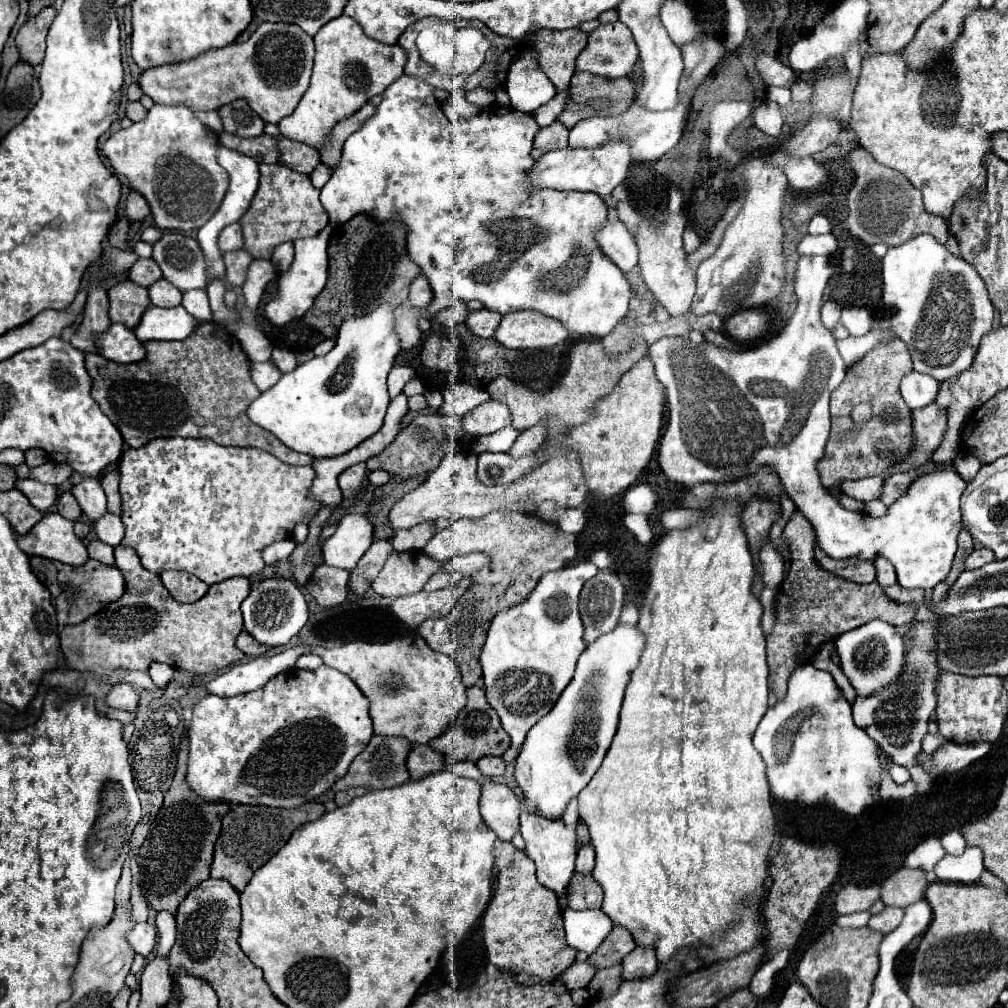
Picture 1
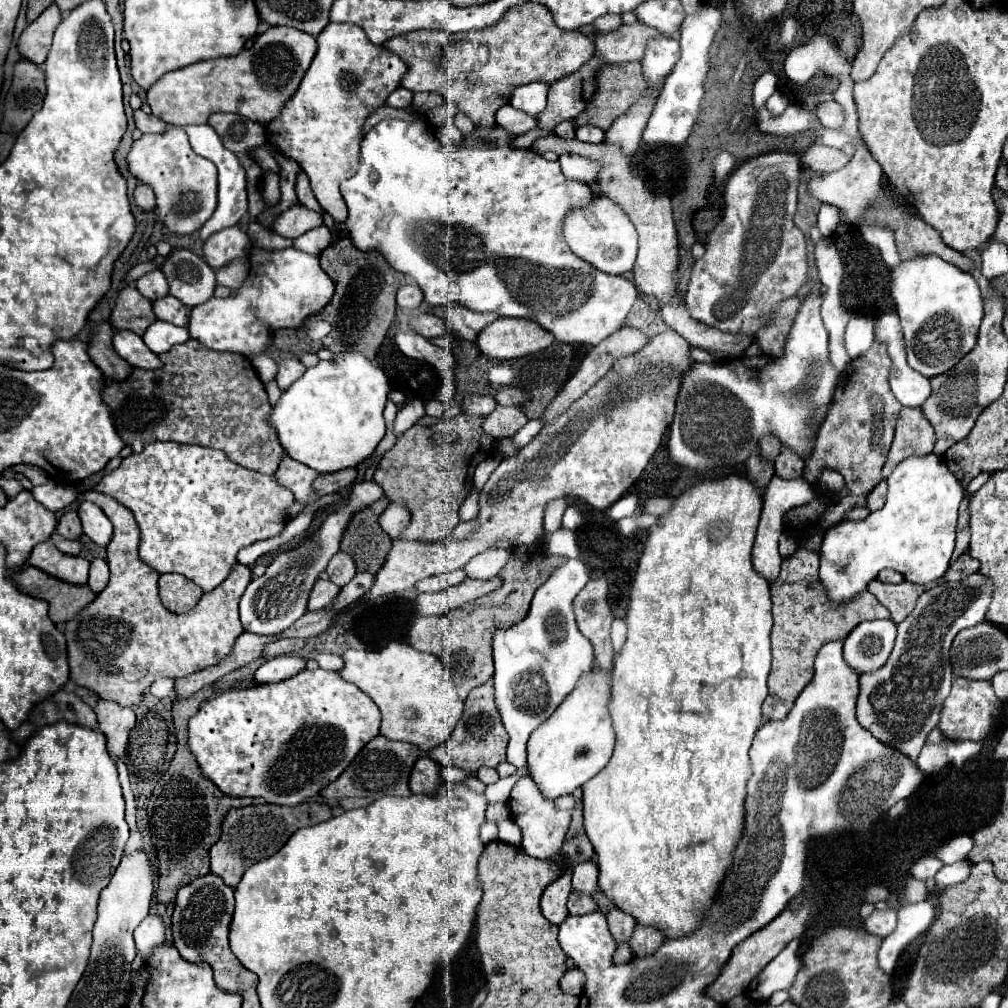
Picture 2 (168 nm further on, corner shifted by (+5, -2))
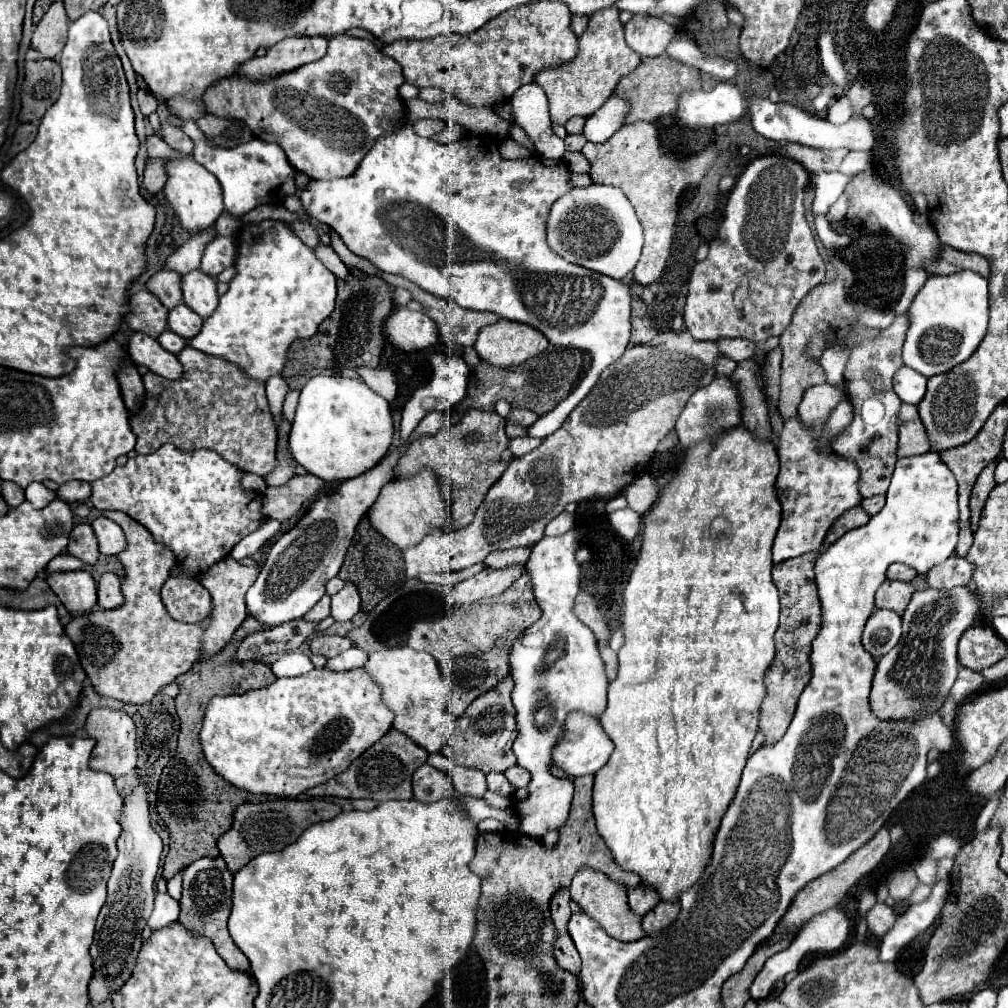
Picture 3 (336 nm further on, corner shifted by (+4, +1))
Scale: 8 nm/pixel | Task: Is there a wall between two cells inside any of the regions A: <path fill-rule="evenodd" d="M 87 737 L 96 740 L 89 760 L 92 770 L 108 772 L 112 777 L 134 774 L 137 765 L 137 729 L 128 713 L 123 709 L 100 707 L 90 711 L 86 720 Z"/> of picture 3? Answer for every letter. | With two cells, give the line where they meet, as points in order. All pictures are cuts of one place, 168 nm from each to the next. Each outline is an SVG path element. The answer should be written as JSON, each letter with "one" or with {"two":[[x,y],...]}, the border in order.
{"A":"one"}

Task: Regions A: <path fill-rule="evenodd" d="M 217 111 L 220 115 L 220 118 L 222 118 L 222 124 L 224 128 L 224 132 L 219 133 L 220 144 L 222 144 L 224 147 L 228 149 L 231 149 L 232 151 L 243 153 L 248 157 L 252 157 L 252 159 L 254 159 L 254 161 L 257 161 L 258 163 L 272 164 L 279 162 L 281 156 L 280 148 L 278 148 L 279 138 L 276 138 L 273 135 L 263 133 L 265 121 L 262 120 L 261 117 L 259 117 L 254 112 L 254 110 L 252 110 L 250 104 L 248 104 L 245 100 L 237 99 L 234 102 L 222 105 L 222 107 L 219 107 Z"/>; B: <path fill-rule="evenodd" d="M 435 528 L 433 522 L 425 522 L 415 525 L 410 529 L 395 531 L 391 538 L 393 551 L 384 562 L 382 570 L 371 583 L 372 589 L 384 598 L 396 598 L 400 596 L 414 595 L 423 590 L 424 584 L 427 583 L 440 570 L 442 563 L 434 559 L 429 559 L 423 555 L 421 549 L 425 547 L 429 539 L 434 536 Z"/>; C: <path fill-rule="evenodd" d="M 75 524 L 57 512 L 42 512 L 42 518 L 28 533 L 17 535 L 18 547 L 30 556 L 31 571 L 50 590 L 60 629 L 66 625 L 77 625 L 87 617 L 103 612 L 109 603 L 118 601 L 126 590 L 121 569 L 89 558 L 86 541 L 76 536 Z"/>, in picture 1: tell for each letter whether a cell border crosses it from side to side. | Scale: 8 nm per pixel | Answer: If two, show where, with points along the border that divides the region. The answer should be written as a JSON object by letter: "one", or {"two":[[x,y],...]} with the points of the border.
{"A":{"two":[[224,132],[240,136],[256,136],[263,133]]},"B":{"two":[[393,550],[407,550],[420,550]]},"C":{"two":[[30,556],[39,555],[74,565],[81,565],[88,557]]}}

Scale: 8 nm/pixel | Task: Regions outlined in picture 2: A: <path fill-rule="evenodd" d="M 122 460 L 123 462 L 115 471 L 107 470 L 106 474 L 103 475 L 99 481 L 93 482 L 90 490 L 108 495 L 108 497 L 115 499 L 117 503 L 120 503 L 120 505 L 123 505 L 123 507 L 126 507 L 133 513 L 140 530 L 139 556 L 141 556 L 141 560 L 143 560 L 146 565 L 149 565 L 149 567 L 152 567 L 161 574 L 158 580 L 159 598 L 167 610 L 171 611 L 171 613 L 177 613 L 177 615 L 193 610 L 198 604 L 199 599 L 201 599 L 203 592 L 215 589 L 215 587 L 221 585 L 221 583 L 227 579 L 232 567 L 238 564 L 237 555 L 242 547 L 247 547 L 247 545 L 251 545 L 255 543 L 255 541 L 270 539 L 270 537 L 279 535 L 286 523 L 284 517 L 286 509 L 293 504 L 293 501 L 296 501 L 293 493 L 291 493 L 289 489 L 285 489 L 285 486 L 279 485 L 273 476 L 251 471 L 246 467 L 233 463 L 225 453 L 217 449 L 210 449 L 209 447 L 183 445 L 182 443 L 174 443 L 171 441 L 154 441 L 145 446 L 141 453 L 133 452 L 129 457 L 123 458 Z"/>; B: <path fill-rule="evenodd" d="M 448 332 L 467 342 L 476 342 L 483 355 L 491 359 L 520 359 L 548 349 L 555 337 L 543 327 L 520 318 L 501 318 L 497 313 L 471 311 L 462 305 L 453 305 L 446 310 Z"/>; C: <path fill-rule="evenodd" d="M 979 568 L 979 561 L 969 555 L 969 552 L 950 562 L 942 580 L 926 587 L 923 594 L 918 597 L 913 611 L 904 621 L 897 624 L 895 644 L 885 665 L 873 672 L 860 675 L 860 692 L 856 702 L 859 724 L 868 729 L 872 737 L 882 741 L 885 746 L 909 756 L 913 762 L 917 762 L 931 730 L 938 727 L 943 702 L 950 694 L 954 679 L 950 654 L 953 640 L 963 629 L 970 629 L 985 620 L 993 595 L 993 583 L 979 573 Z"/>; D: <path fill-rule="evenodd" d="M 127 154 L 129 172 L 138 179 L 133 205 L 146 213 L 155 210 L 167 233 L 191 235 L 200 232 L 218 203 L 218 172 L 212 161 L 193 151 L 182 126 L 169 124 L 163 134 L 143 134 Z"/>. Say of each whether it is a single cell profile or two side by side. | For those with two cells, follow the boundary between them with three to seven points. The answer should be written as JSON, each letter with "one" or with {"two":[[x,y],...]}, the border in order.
{"A":{"two":[[161,574],[164,572],[182,574],[192,580],[203,591]]},"B":{"two":[[499,318],[489,323],[477,335],[476,341]]},"C":{"two":[[978,572],[972,572],[955,581],[942,580]]},"D":{"two":[[138,181],[145,182],[152,189],[155,197],[155,209]]}}

